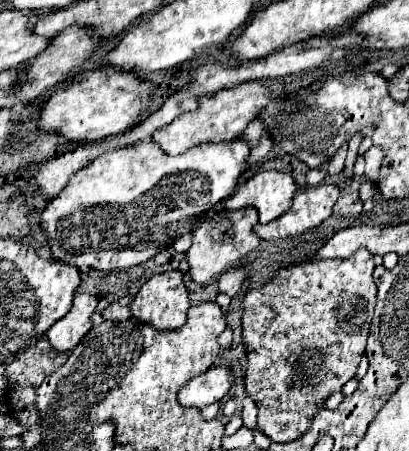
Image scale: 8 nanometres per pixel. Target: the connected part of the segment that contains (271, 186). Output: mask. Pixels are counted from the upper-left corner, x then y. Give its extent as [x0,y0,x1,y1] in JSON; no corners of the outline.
[225,170,299,224]

